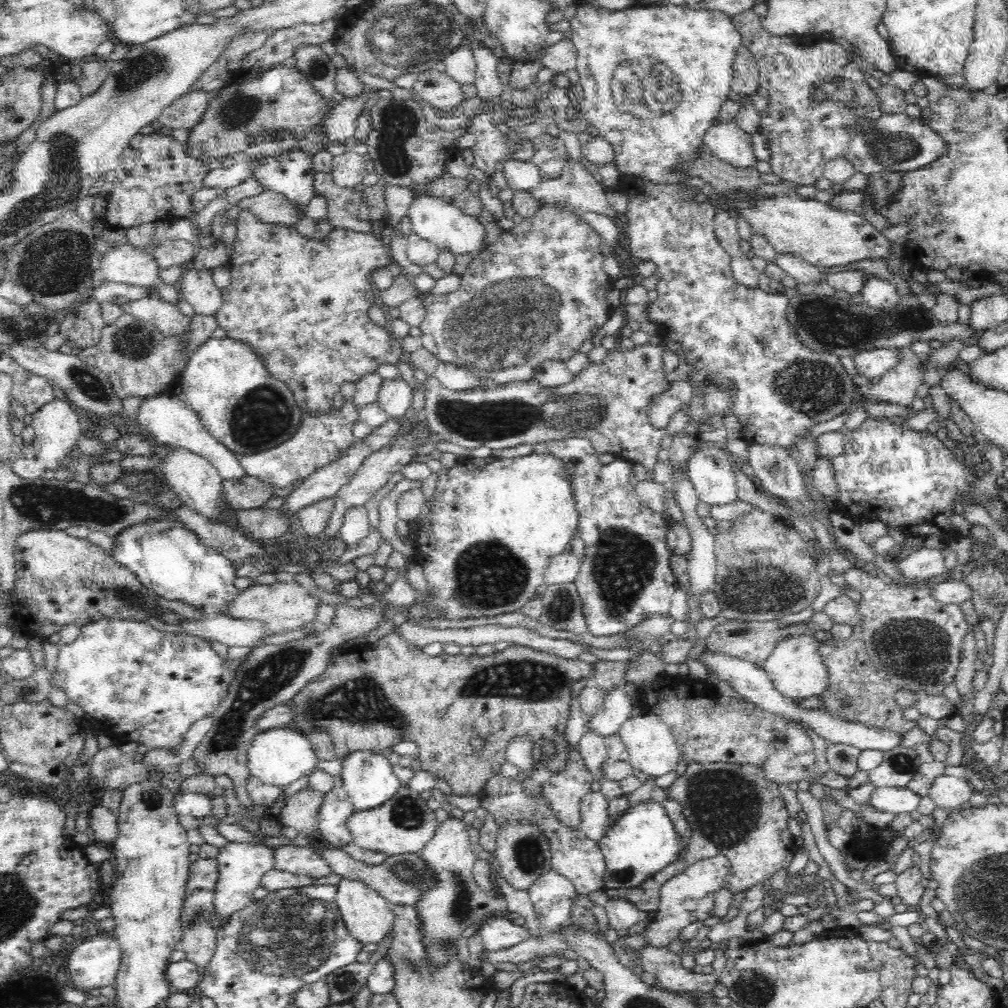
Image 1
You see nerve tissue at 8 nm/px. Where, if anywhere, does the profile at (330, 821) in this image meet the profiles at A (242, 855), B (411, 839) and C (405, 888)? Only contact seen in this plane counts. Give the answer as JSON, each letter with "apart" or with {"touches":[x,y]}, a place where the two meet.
{"A":"apart","B":{"touches":[349,829]},"C":{"touches":[331,846]}}

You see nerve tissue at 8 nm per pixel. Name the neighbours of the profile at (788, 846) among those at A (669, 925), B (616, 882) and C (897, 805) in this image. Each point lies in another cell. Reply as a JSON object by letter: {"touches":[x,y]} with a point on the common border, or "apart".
{"A":{"touches":[687,868]},"B":{"touches":[652,875]},"C":"apart"}

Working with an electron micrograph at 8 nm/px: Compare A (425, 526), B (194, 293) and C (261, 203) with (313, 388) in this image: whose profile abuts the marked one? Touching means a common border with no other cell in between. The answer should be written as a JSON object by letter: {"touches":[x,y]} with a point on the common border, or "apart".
{"A":"apart","B":{"touches":[221,302]},"C":{"touches":[264,221]}}

